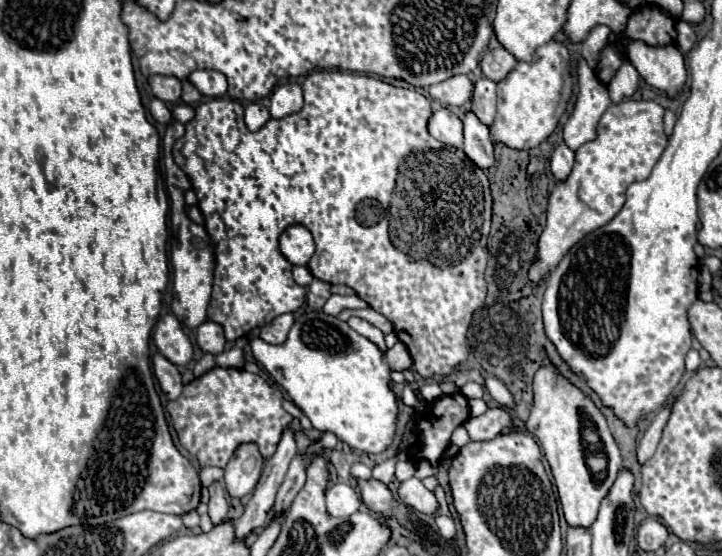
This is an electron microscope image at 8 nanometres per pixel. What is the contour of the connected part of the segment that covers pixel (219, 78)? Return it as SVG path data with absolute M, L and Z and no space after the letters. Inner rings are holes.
M194 71L190 81L206 97L222 97L228 89L228 81L220 71Z

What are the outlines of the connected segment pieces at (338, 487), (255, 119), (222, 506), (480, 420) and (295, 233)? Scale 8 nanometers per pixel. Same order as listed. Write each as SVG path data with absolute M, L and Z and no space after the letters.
M336 483L336 485L330 485L326 491L326 507L332 517L348 517L358 511L360 497L350 485Z
M248 103L246 105L246 127L250 131L258 131L260 127L266 125L268 119L270 119L270 113L264 105L260 105L260 103Z
M212 483L210 487L210 503L208 503L208 515L212 519L214 525L222 523L228 515L228 499L226 499L226 491L220 483Z
M494 407L484 415L470 419L464 427L468 429L472 441L486 441L486 439L494 439L504 429L512 427L512 415L506 407Z
M290 225L280 235L280 251L292 265L306 265L314 255L314 241L306 227Z

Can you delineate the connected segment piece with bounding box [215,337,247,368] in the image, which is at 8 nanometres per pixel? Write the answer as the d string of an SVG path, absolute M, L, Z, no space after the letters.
M245 337L237 339L232 348L216 356L216 365L224 368L242 368L245 364L243 348L246 343L247 339Z

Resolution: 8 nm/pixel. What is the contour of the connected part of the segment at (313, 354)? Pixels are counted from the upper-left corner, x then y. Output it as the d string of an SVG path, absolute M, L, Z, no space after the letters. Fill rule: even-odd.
M306 311L294 321L282 345L270 345L262 339L252 339L250 345L256 361L282 385L314 429L332 431L338 439L364 453L382 453L392 443L398 405L388 381L392 369L412 367L404 343L398 341L384 355L374 343L350 329L348 323L324 311Z

